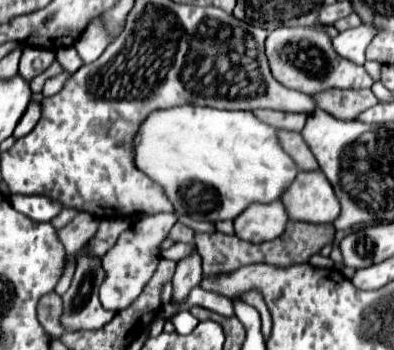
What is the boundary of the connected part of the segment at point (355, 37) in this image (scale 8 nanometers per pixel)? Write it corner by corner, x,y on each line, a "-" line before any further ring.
362,23
360,27
354,29
346,29
342,33
338,33
338,37
332,39
334,43
334,51
358,65
362,65
362,57
366,47
370,45
370,41
378,35
378,29
370,23

